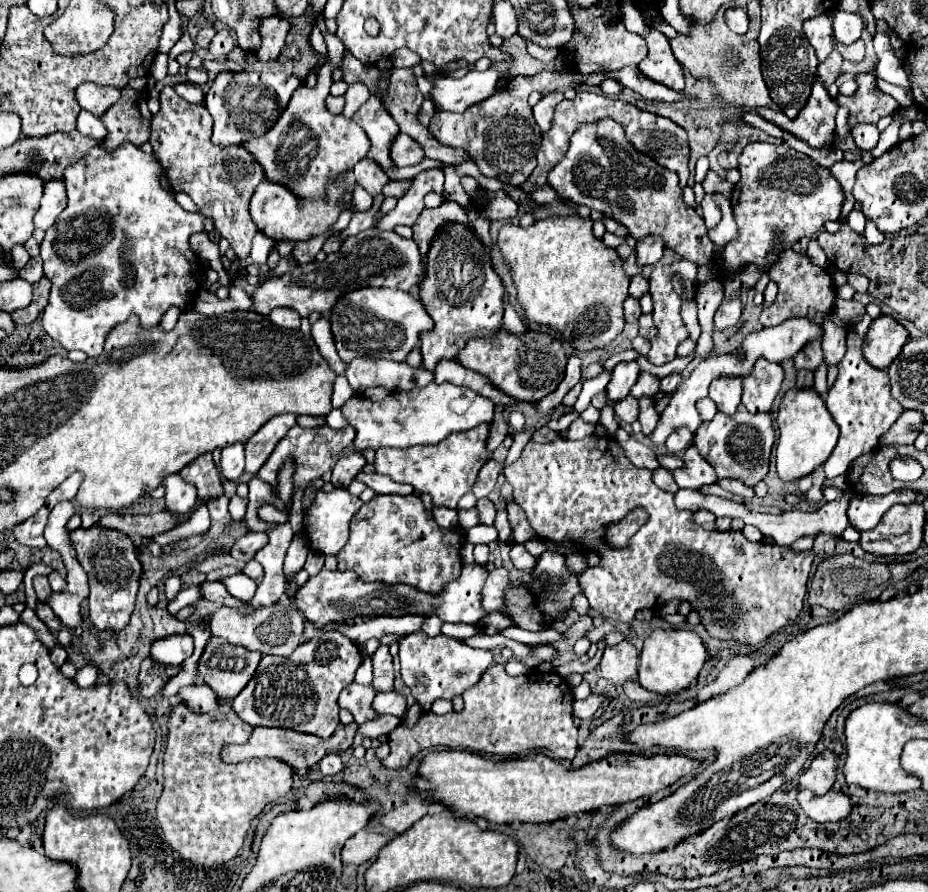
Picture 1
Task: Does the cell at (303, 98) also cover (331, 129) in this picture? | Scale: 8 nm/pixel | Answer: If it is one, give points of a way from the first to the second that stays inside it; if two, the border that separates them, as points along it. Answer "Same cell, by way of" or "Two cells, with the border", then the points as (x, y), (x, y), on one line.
Same cell, by way of (315, 110)

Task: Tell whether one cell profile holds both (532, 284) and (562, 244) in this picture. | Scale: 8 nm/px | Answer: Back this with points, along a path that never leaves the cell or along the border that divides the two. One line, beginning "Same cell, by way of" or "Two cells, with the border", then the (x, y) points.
Same cell, by way of (550, 265)

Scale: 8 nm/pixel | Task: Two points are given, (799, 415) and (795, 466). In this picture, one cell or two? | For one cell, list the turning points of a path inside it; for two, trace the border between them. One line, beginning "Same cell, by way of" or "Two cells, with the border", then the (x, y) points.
Same cell, by way of (789, 452)

